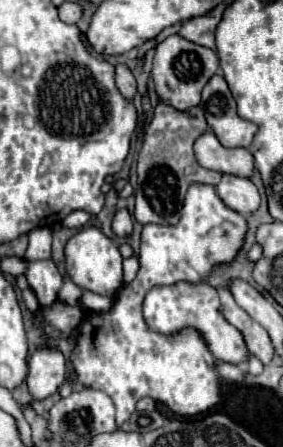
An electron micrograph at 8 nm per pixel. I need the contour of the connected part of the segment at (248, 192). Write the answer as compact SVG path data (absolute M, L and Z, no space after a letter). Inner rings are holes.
M224 174L220 184L216 186L216 192L228 208L232 208L240 214L254 212L260 204L260 194L258 194L258 190L250 178Z

